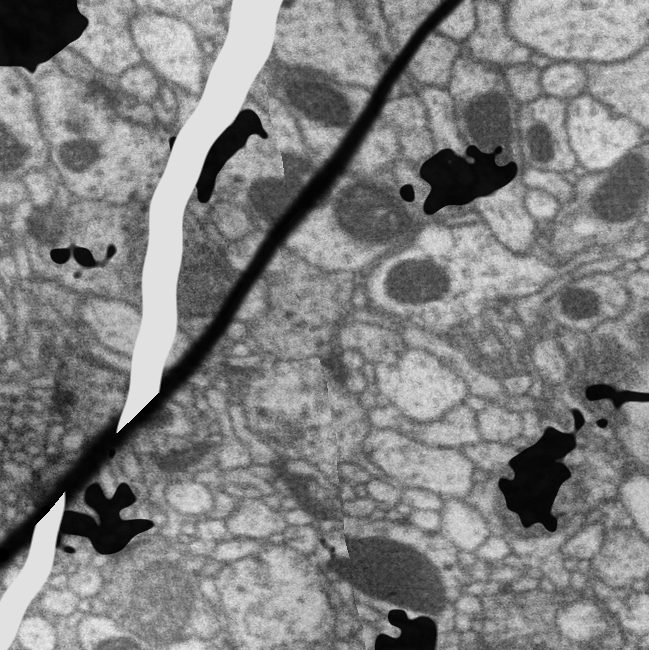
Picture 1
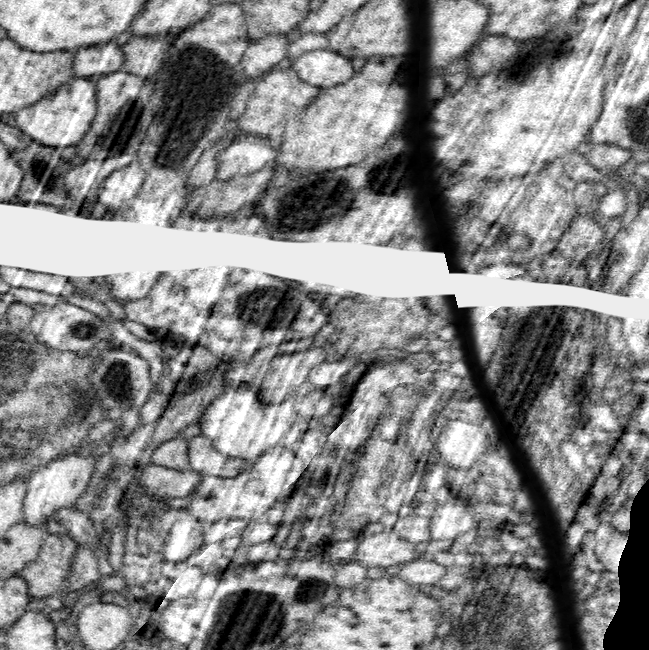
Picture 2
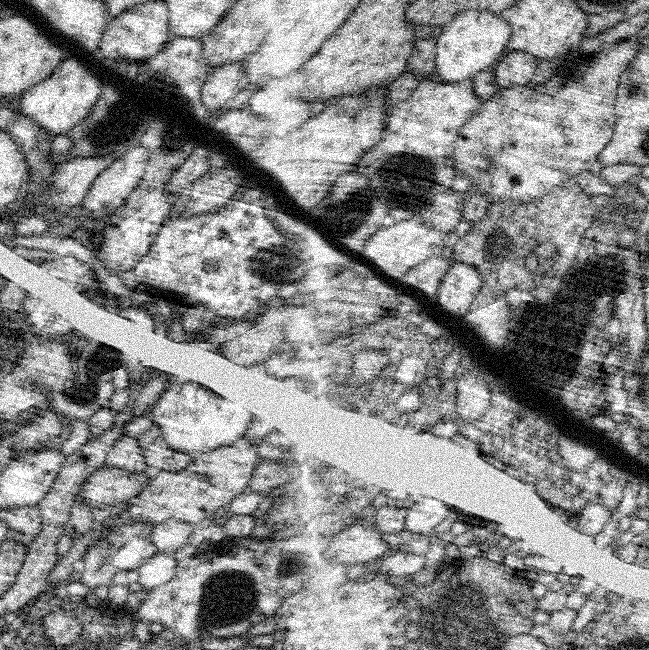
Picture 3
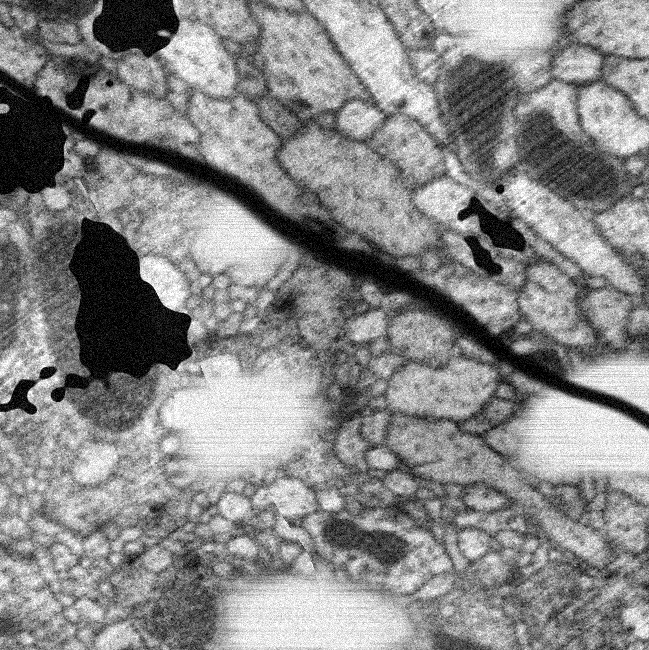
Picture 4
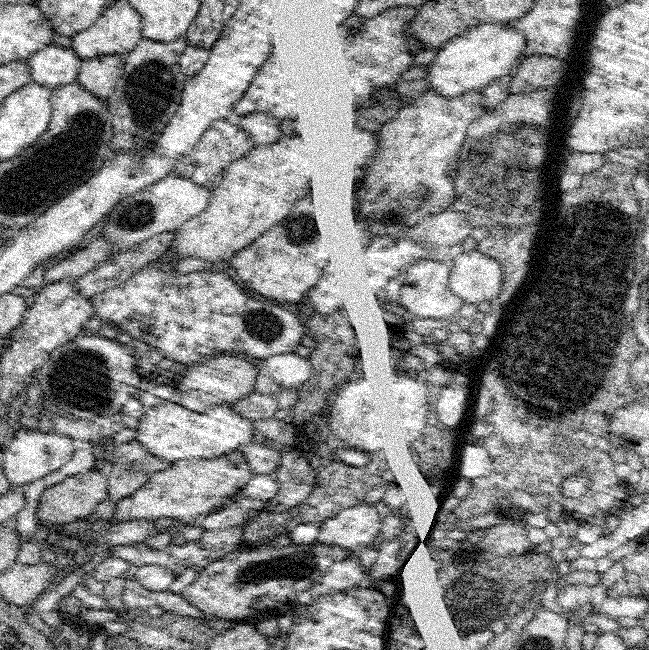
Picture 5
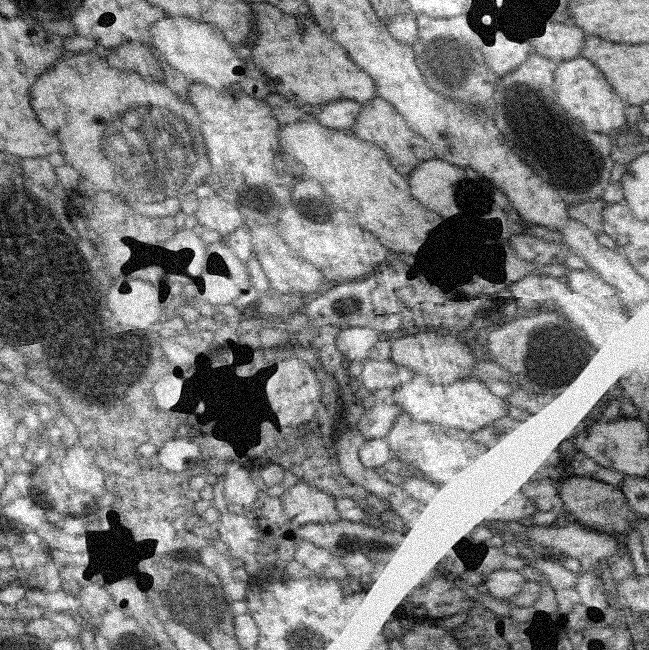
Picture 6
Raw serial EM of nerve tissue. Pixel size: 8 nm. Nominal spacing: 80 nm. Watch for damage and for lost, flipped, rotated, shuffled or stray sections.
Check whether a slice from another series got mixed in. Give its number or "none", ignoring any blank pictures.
none

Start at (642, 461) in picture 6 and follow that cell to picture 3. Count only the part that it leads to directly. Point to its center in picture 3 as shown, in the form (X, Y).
(29, 477)

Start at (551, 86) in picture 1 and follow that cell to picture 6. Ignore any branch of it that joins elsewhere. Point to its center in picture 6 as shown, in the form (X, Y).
(562, 44)

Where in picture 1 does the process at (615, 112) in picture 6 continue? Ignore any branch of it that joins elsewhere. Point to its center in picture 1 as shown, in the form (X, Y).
(601, 140)

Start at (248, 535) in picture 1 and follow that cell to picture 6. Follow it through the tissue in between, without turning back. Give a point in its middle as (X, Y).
(304, 505)

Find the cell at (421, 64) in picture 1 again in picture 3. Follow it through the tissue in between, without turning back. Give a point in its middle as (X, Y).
(237, 37)

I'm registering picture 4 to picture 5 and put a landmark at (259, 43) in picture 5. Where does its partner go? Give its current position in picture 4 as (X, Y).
(352, 34)

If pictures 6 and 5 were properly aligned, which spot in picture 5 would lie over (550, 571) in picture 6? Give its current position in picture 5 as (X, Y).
(110, 565)

